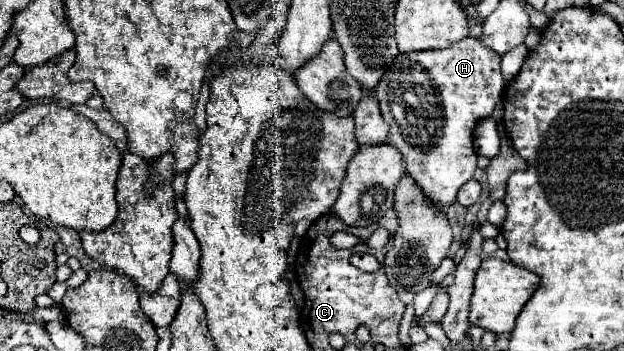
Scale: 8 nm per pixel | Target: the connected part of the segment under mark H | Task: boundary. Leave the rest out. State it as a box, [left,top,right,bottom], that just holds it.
[374,37,504,213]

